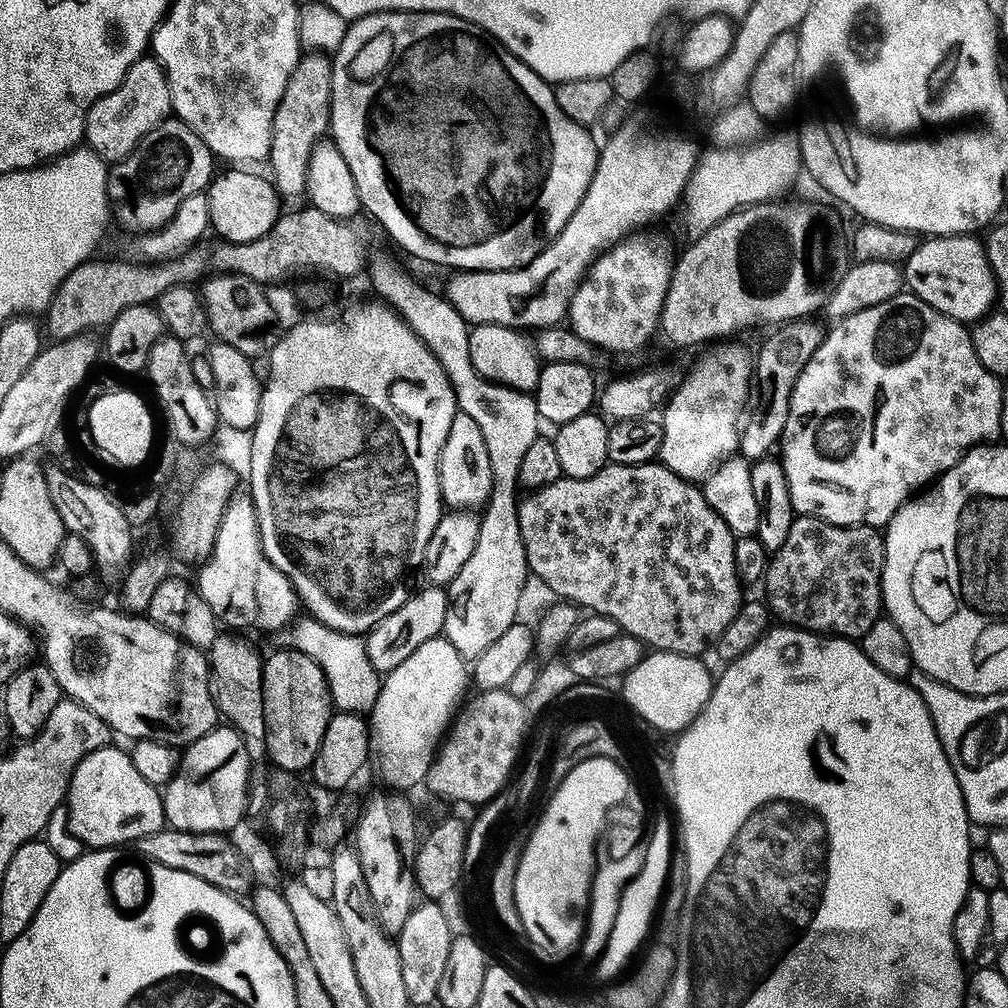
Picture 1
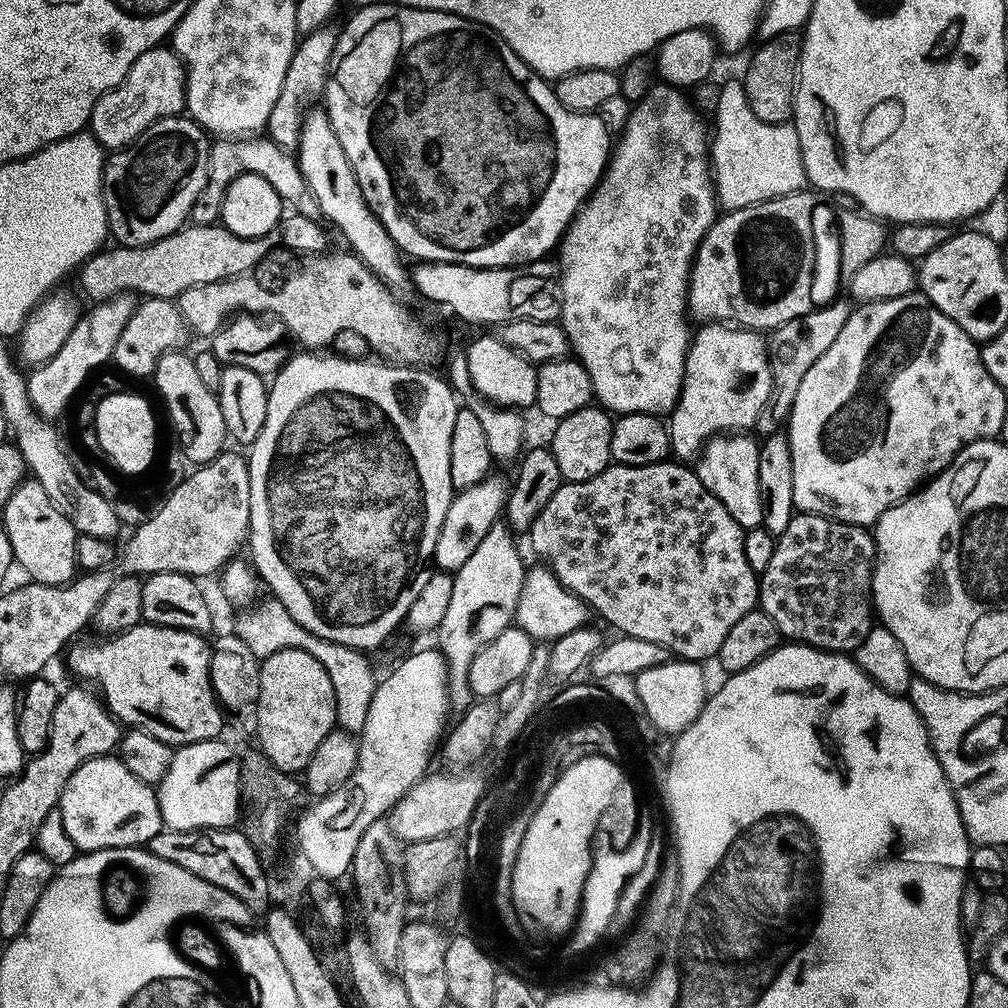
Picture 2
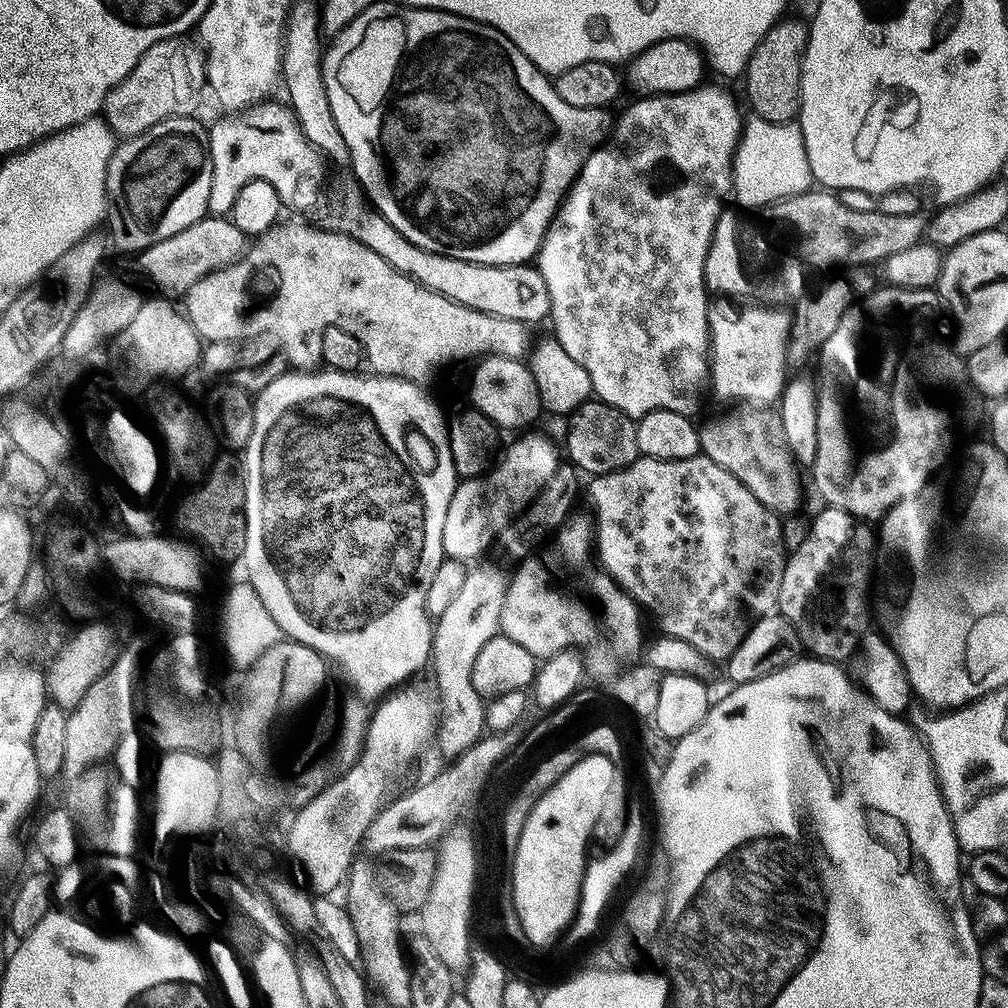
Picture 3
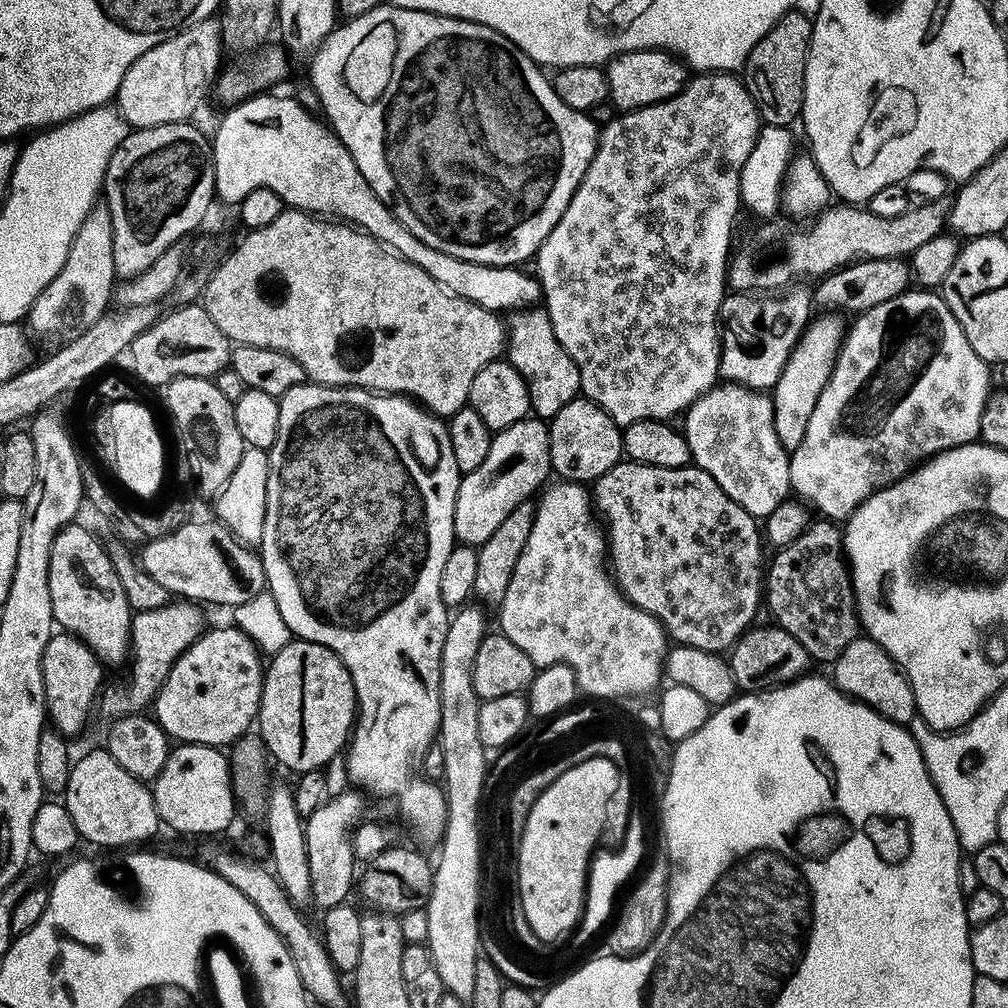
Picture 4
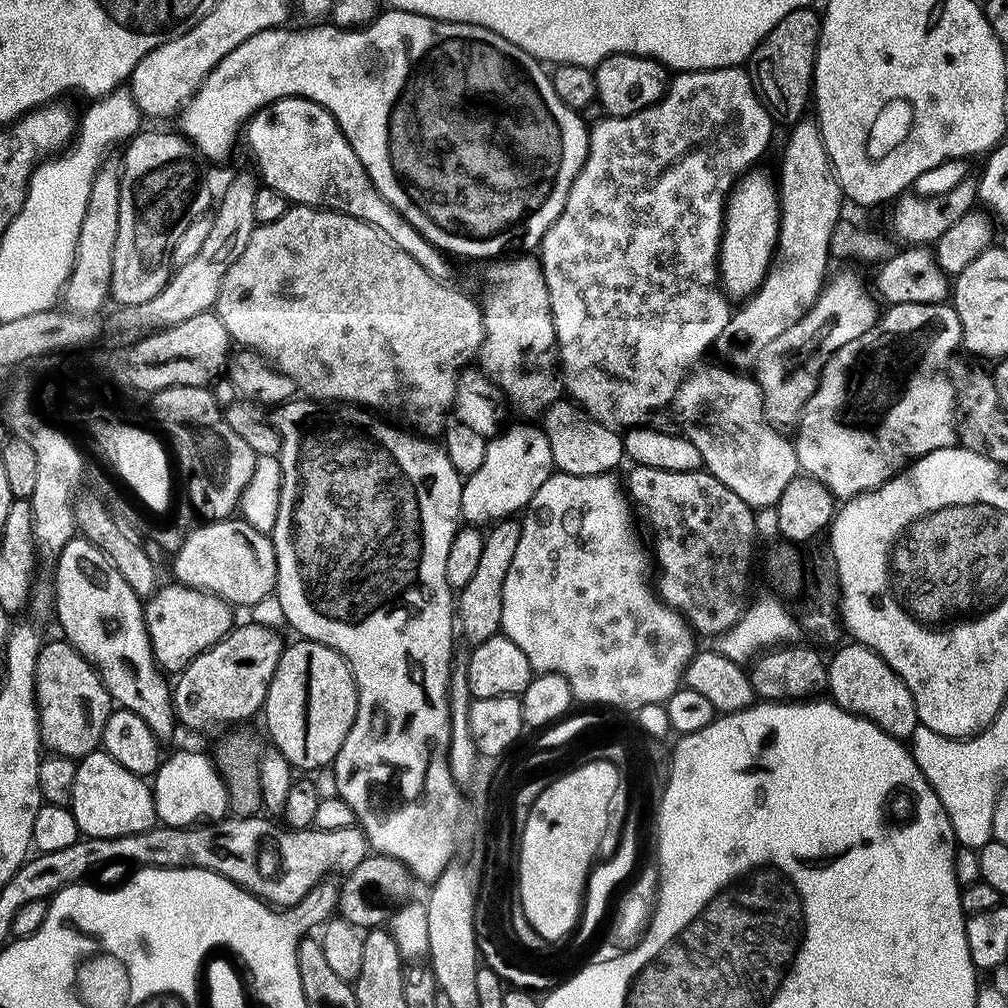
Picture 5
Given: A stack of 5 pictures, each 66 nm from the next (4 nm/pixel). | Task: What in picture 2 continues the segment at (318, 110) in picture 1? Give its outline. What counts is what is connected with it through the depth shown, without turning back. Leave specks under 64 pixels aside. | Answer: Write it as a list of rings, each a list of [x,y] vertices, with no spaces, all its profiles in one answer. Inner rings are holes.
[[[325,26],[315,29],[299,41],[290,58],[290,66],[286,70],[286,78],[282,82],[282,90],[278,102],[274,102],[274,110],[270,110],[270,118],[266,129],[267,135],[276,145],[285,150],[297,147],[300,131],[303,128],[305,113],[316,100],[325,95],[328,77],[332,71],[332,55],[336,49],[337,29]],[[333,28],[333,29],[332,29]],[[316,100],[316,101],[315,101]]]

